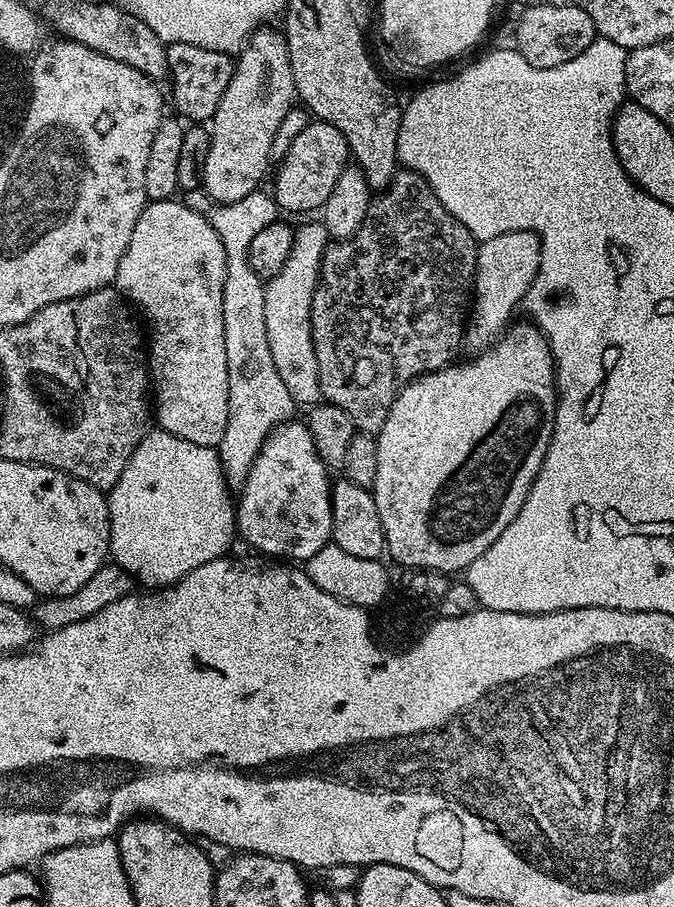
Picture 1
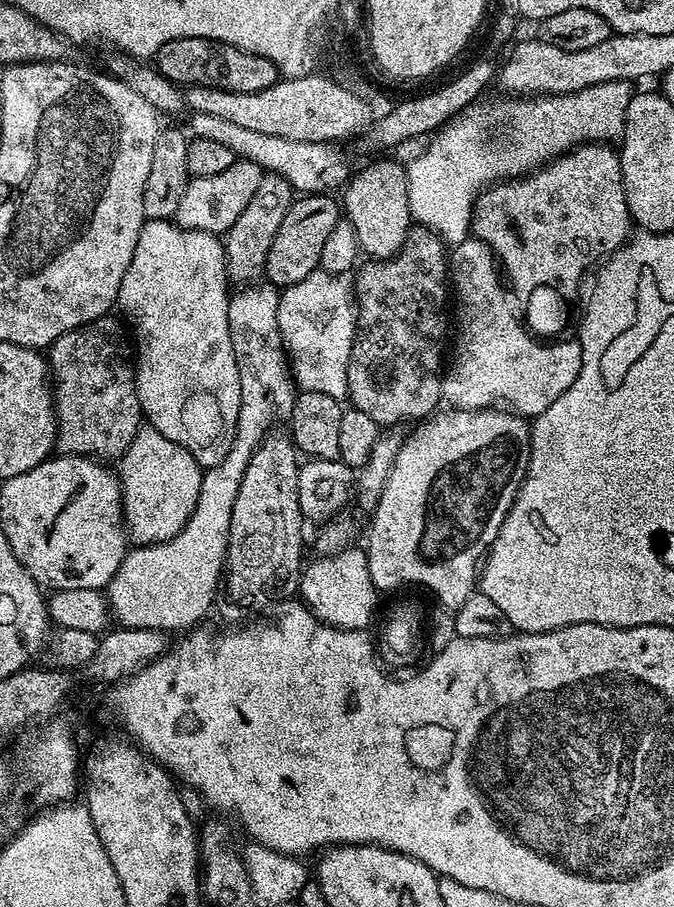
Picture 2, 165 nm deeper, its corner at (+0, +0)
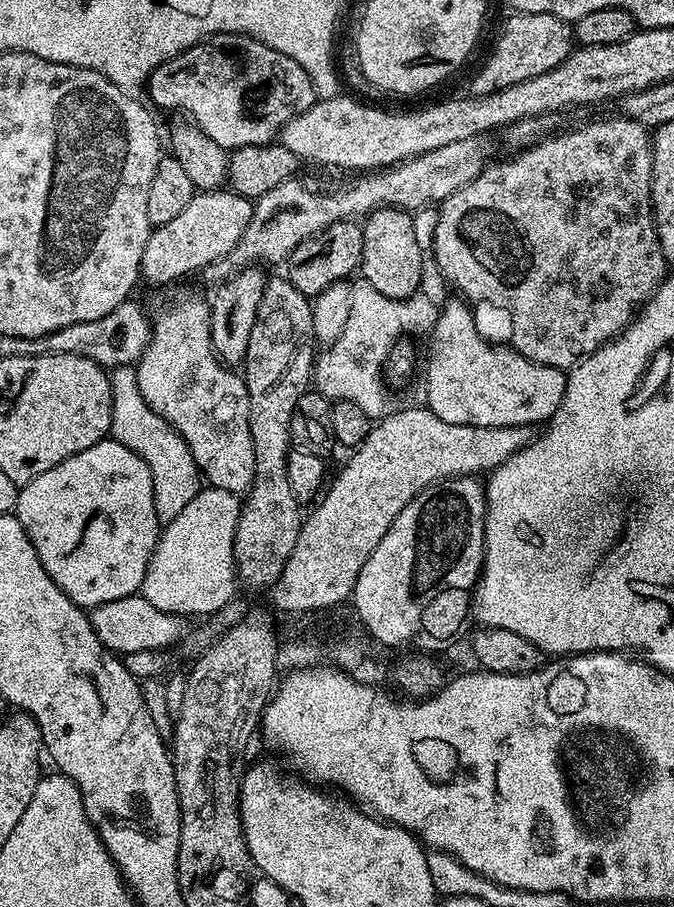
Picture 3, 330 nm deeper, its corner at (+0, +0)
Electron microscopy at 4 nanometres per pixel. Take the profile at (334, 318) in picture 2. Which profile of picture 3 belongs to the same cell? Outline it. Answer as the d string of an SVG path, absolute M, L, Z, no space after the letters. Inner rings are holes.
M363 278L351 281L350 318L342 334L315 357L312 369L312 384L333 402L345 400L355 402L369 420L377 422L398 408L392 397L393 389L386 383L382 373L384 362L392 352L392 347L401 339L403 332L431 333L438 304L425 294L409 296L406 300L391 300L379 290L374 290L370 282Z

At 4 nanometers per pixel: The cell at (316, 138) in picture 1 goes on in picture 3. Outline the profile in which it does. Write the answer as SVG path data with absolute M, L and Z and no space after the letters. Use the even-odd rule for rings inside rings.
M522 12L512 14L504 24L504 33L496 40L488 61L480 68L480 73L472 80L471 95L485 96L498 90L506 90L506 86L514 86L518 82L526 82L538 74L546 74L546 70L554 70L574 50L574 32L565 21L554 18L550 14L530 14Z

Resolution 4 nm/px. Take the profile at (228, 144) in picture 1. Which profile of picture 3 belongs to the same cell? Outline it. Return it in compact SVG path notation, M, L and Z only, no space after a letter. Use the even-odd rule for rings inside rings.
M231 190L197 191L190 202L186 202L182 214L153 227L140 263L141 277L152 284L168 284L190 272L199 273L228 252L233 252L250 222L252 206L249 197L238 196Z

